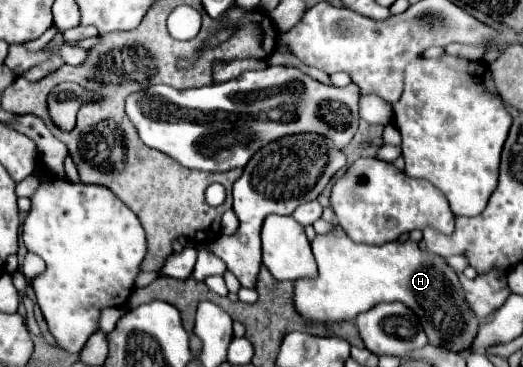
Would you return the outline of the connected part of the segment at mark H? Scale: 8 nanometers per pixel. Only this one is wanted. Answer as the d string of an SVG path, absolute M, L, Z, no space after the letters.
M337 225L333 233L329 235L317 235L311 241L313 255L319 265L319 277L317 279L299 279L293 283L293 305L297 305L297 311L305 321L313 323L333 323L333 321L353 321L359 313L365 313L377 303L391 303L391 301L401 301L413 309L429 337L429 343L447 351L465 351L475 333L477 333L477 317L471 313L465 295L461 291L457 273L437 255L421 251L417 243L405 241L391 241L385 245L363 245L363 243L353 243L345 231Z

